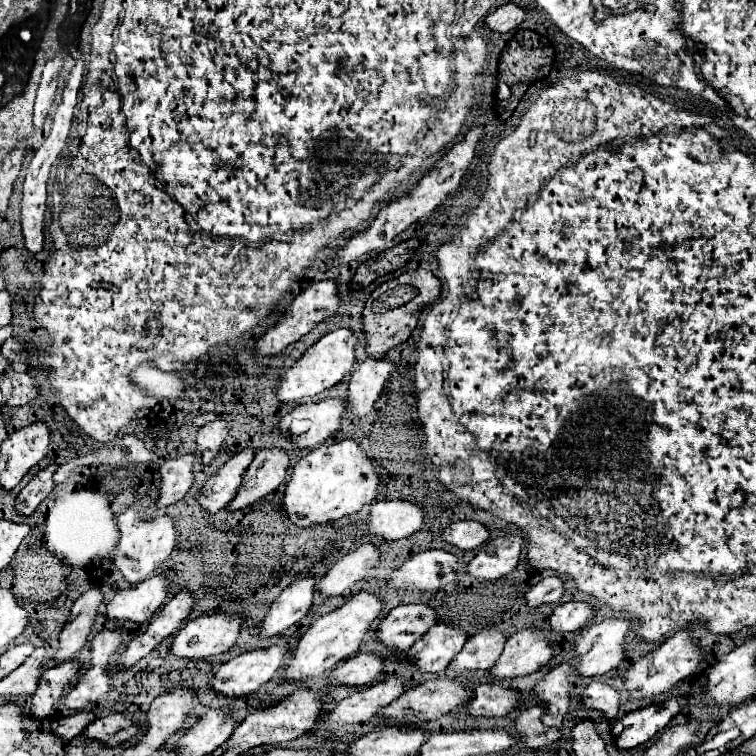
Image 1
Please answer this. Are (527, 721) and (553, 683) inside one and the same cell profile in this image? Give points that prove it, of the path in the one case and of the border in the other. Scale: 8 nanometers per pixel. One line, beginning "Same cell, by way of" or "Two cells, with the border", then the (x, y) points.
Two cells, with the border (537, 702), (544, 703), (548, 707), (548, 711), (545, 711), (542, 718), (544, 724), (547, 724), (549, 727), (564, 725)

